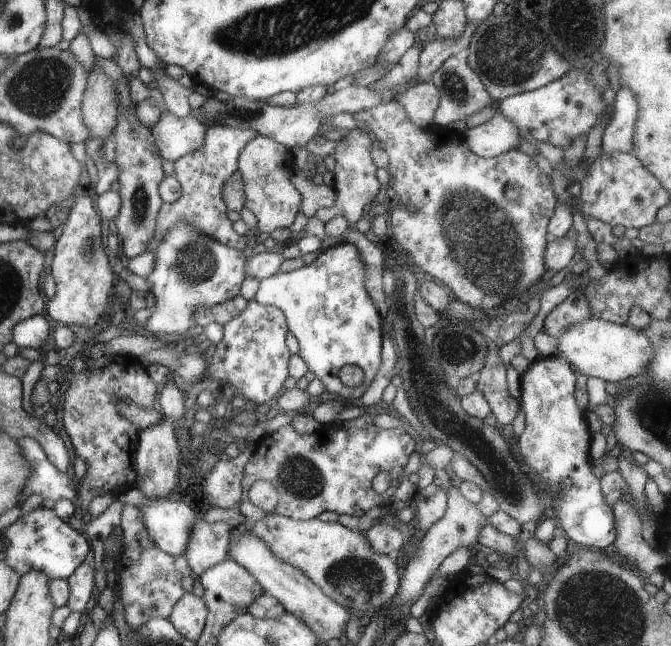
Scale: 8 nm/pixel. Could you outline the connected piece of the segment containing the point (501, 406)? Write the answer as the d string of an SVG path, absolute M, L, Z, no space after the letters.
M487 344L483 368L479 370L475 388L487 400L489 409L495 416L496 424L503 426L513 421L520 406L517 400L509 395L506 384L507 368L502 364L498 352L495 344Z

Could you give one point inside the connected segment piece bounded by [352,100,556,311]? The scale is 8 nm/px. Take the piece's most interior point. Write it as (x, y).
(478, 226)

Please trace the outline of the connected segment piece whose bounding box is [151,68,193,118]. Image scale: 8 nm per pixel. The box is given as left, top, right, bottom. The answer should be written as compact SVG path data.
M153 68L154 86L159 89L163 97L162 109L165 109L169 114L173 114L175 118L185 117L190 114L187 98L192 93L193 88L183 88L178 81L172 80L170 77L163 76L163 70Z

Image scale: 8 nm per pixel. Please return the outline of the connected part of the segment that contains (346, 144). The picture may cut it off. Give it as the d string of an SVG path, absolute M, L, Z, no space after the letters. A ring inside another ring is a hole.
M353 128L349 134L335 144L335 169L333 170L333 180L331 188L335 192L335 203L330 208L317 208L315 218L325 224L335 216L343 216L347 224L357 223L361 218L363 207L373 202L379 190L379 182L375 177L376 166L373 164L370 156L372 142L359 128Z

